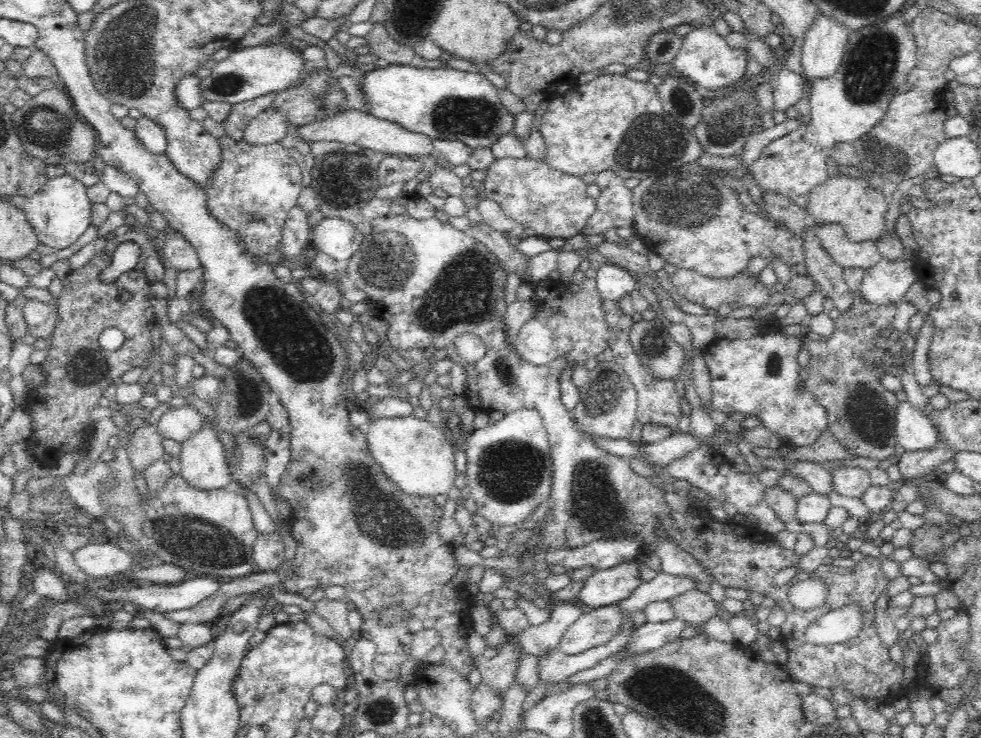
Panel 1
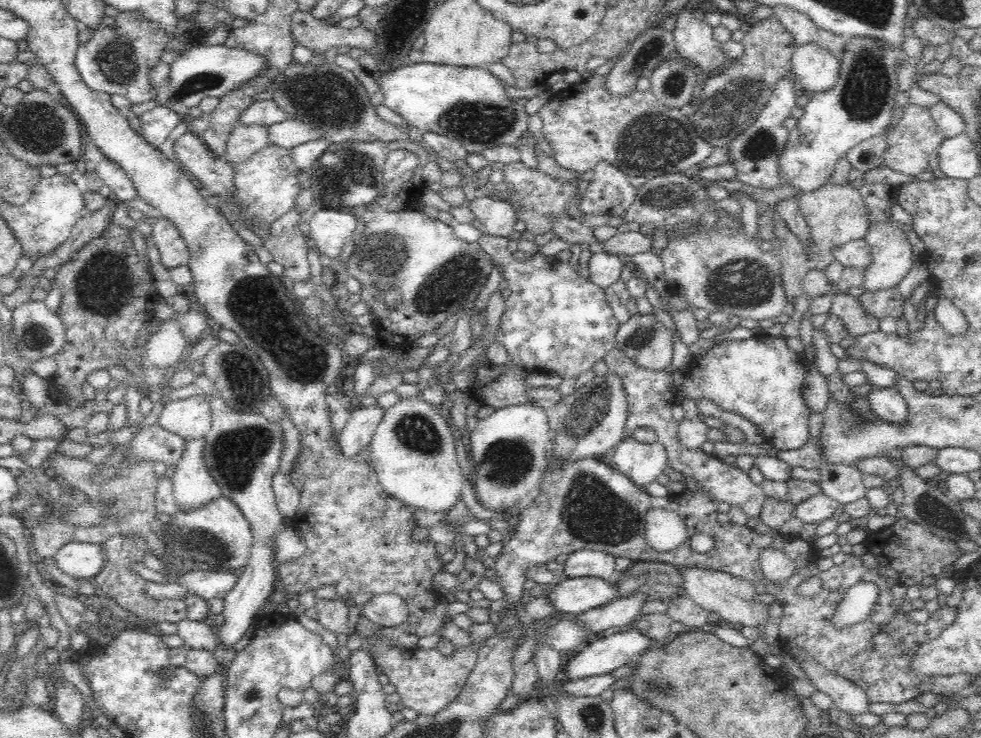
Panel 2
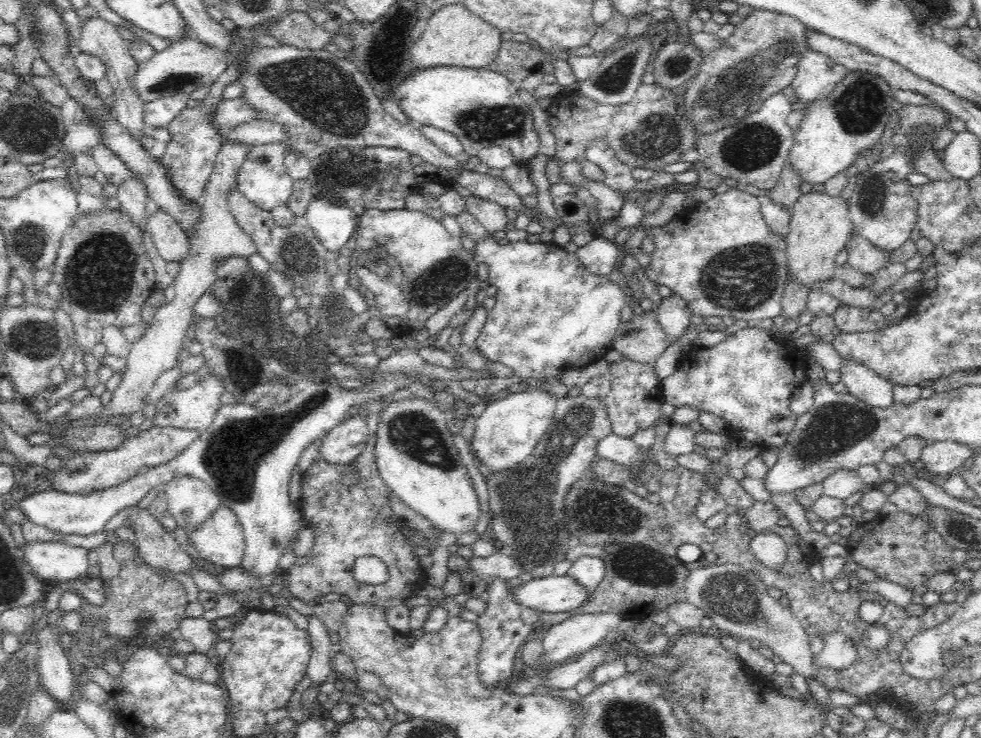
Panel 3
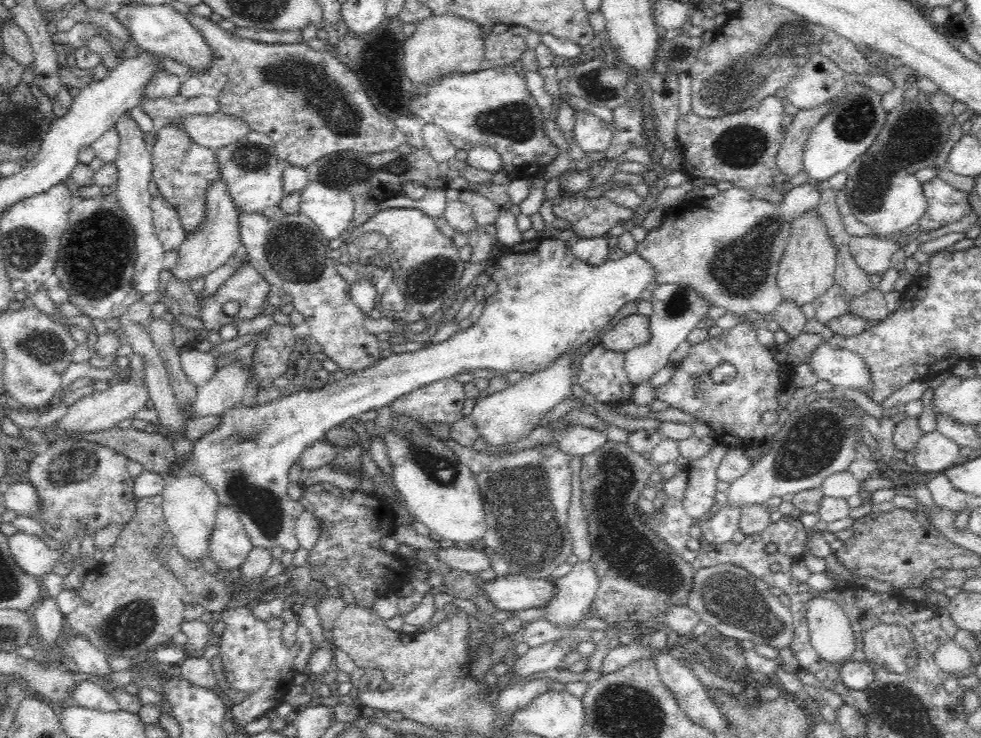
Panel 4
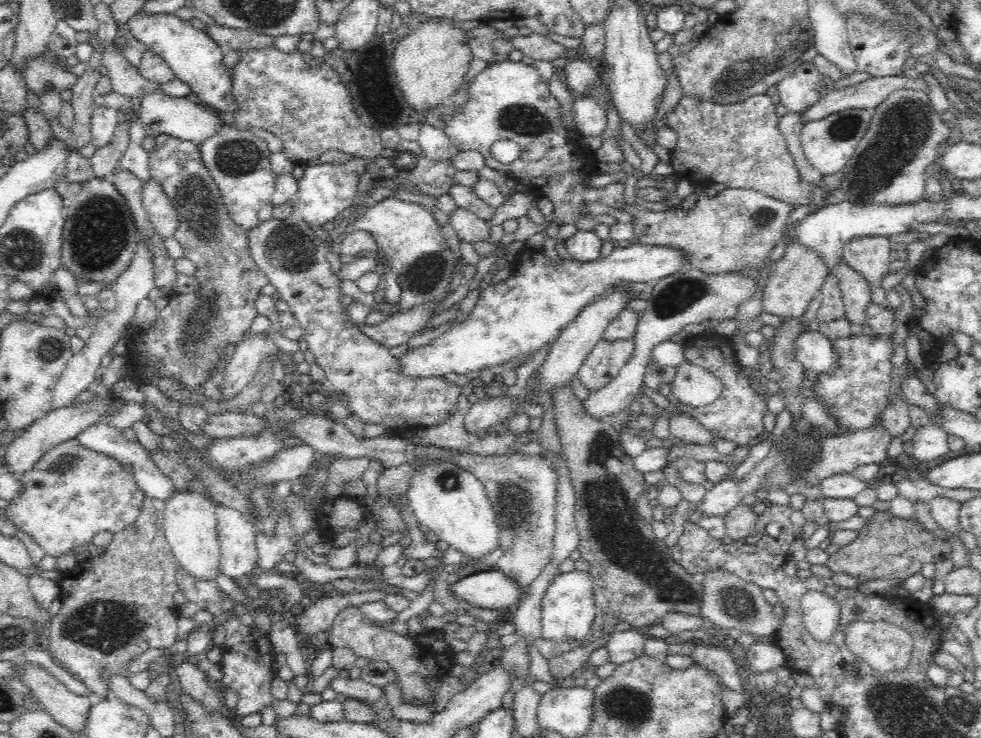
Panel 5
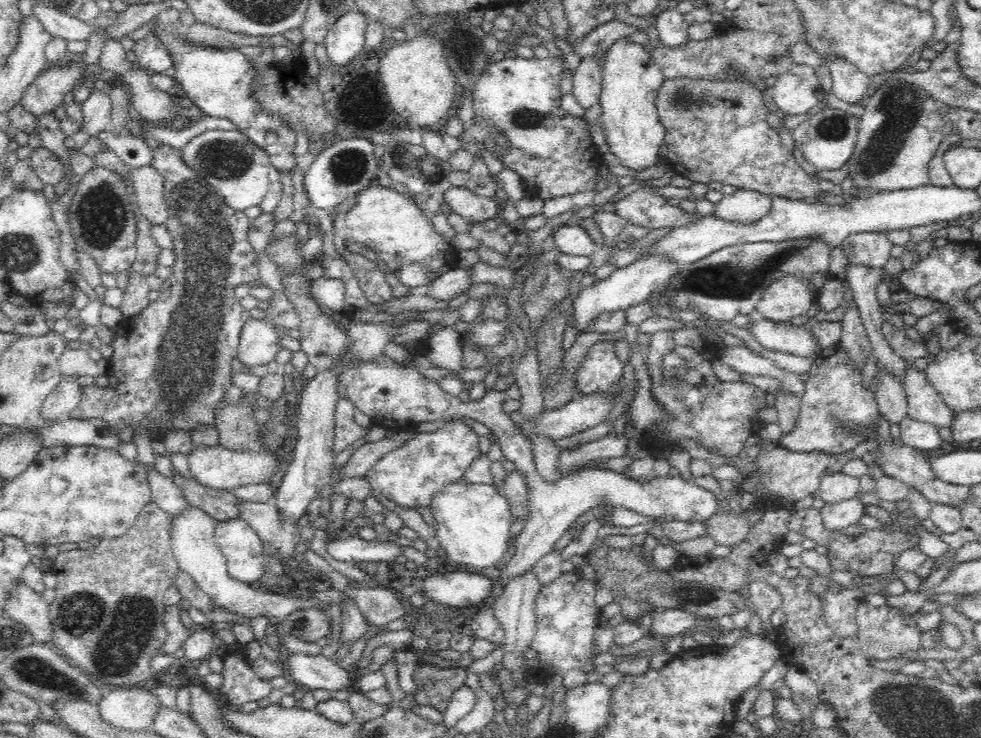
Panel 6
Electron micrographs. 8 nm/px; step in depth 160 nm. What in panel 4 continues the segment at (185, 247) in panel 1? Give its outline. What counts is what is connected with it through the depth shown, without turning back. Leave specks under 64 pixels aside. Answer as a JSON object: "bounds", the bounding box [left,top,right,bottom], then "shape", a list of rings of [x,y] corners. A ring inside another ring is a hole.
{"bounds":[151,195,186,252],"shape":[[[162,195],[151,199],[153,228],[165,252],[177,252],[183,244],[186,231],[178,218],[178,213]]]}

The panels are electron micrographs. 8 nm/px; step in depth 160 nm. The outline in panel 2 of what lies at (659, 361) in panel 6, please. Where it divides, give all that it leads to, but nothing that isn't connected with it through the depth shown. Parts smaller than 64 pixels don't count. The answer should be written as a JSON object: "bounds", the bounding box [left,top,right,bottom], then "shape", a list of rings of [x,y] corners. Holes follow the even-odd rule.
{"bounds":[682,333,814,450],"shape":[[[761,333],[757,336],[750,337],[745,340],[730,340],[726,339],[721,343],[715,344],[704,356],[694,358],[690,367],[685,371],[686,380],[682,384],[684,389],[685,398],[700,398],[700,396],[707,396],[710,400],[714,401],[722,410],[730,413],[736,413],[743,416],[745,419],[749,420],[752,424],[755,424],[763,435],[764,443],[771,444],[775,446],[778,450],[796,450],[801,446],[804,446],[808,442],[810,436],[810,415],[814,413],[805,401],[804,398],[804,380],[806,379],[806,374],[804,374],[804,359],[801,357],[799,350],[790,349],[788,347],[787,338],[782,339],[781,337],[773,337],[771,335]]]}

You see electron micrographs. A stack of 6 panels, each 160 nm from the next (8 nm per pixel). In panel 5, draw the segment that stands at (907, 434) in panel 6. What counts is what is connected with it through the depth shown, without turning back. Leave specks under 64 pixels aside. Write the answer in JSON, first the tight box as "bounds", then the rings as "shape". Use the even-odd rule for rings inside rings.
{"bounds":[911,424,950,464],"shape":[[[930,424],[919,427],[911,439],[913,446],[911,460],[918,464],[926,464],[926,462],[936,462],[936,460],[947,458],[950,452],[948,435],[940,425]]]}

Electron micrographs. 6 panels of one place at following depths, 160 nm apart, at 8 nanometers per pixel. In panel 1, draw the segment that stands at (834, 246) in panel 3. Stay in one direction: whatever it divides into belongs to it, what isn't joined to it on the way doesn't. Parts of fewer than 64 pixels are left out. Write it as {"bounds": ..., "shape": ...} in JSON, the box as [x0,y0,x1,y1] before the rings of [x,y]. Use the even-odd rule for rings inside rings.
{"bounds":[805,174,889,242],"shape":[[[838,174],[830,177],[826,183],[816,186],[813,192],[810,193],[809,203],[805,209],[818,224],[822,224],[822,222],[838,222],[844,226],[844,231],[846,231],[848,239],[852,242],[878,241],[885,234],[884,229],[886,228],[889,201],[882,194],[882,188],[873,188],[869,181],[870,178],[852,177],[846,174],[841,177]]]}

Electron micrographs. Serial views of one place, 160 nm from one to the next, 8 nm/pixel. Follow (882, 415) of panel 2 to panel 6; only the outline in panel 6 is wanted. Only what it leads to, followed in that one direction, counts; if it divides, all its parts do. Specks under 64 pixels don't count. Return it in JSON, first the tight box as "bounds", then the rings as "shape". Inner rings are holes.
{"bounds":[749,318,822,360],"shape":[[[763,318],[755,321],[749,329],[766,350],[785,352],[813,360],[820,356],[822,348],[818,346],[811,331],[804,326],[777,323]]]}

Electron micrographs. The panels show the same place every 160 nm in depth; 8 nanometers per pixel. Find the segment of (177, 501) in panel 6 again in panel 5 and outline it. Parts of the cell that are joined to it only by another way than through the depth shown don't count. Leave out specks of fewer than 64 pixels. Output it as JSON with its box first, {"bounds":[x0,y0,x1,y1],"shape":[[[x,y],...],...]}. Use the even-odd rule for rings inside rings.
{"bounds":[76,422,175,500],"shape":[[[106,422],[95,424],[90,428],[84,429],[84,432],[81,432],[76,439],[82,446],[90,448],[90,450],[116,458],[118,464],[130,464],[133,468],[132,479],[134,484],[138,487],[138,490],[144,493],[144,496],[166,500],[175,491],[172,481],[163,472],[160,472],[154,461],[150,459],[148,451],[138,441],[130,442],[130,440],[127,440],[122,435],[121,429],[117,429]]]}

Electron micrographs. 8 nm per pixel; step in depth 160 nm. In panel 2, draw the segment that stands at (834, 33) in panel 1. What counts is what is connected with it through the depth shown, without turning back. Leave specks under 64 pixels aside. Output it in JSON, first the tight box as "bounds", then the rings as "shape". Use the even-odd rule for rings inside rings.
{"bounds":[791,42,840,95],"shape":[[[817,42],[798,46],[791,58],[795,82],[808,95],[832,88],[839,76],[840,66],[839,58]]]}

